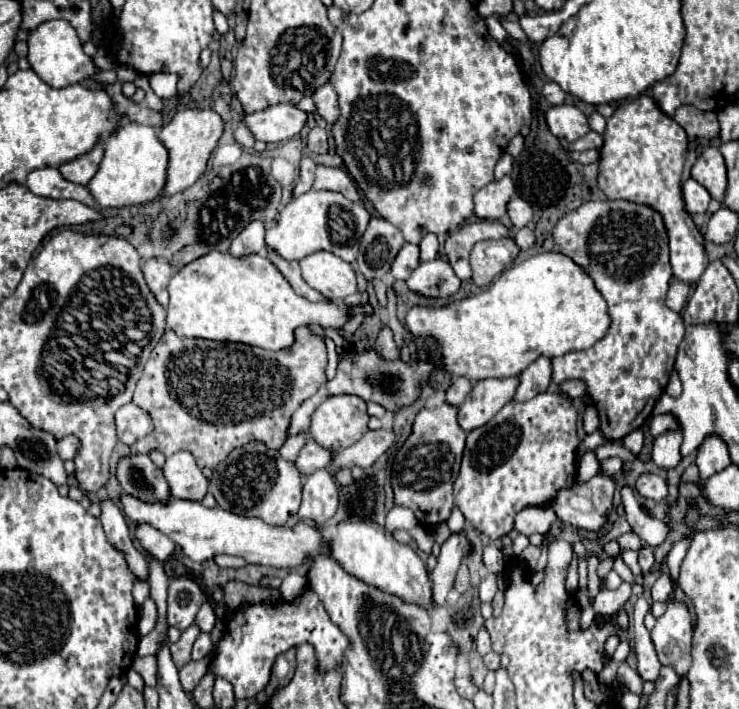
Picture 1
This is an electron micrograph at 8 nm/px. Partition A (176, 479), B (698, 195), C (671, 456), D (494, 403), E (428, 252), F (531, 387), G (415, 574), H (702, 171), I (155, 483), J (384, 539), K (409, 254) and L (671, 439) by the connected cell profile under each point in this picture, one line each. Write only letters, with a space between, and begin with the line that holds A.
A
B
C L
D
E
F
G J
H
I
K

